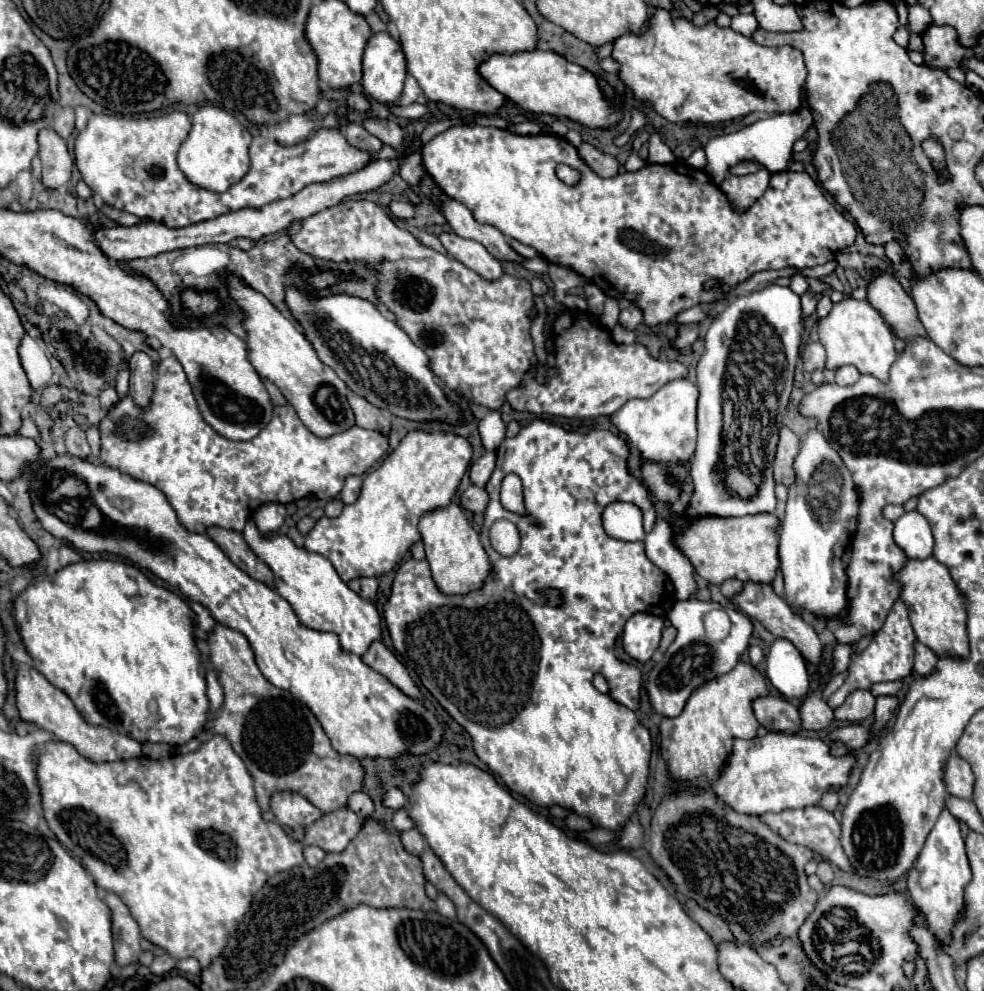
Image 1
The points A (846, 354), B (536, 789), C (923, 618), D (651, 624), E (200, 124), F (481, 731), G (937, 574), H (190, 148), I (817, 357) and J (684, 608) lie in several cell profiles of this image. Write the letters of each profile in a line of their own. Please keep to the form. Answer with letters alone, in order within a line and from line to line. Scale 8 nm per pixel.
A
B F
C G
D
E H
I
J

